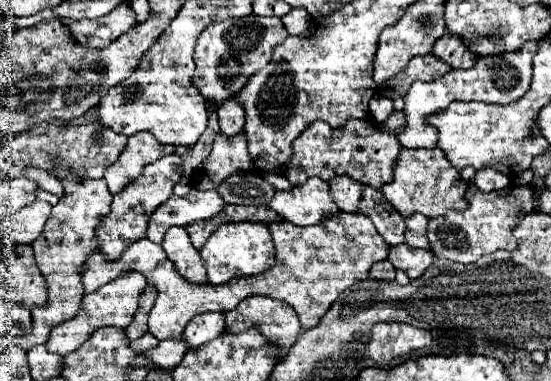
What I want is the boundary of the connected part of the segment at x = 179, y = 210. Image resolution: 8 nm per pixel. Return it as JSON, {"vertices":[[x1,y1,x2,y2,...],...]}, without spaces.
{"vertices":[[190,188,186,196,172,194,166,204,160,204,150,216,150,224,146,230,146,238,154,244,162,242,166,228,170,226,188,226,198,220,208,220,216,216,224,206,224,200,218,192,208,190,202,192,198,188]]}

